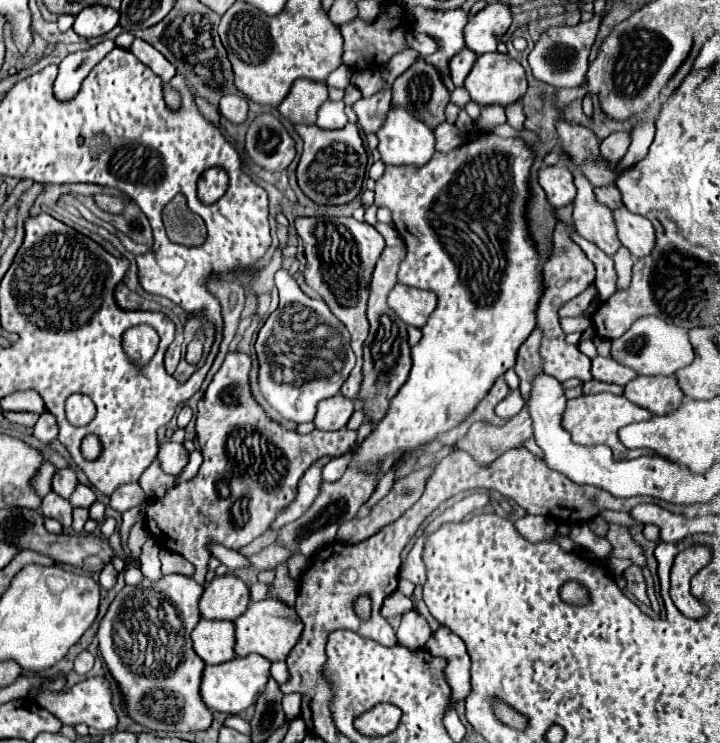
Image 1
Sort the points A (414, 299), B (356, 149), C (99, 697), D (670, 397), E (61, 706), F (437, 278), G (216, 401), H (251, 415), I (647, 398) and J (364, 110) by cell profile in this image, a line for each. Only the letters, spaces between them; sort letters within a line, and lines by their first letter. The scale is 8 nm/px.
A
B
C E
D I
F
G H
J

